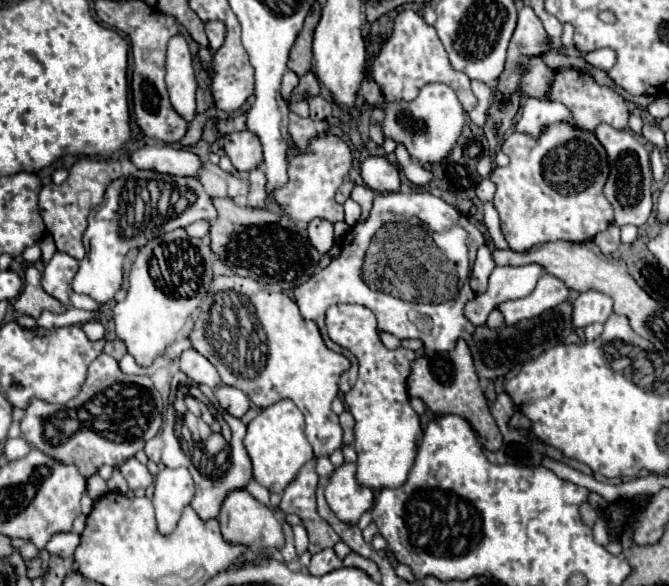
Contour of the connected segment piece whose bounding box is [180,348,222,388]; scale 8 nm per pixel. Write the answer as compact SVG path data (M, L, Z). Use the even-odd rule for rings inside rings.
M188 348L188 350L182 352L182 356L180 356L180 370L190 380L194 380L196 384L206 384L210 388L216 388L222 382L218 370L202 354L198 354L194 348Z

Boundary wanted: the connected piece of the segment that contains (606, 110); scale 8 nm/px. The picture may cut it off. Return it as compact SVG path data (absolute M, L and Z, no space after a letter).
M578 68L554 70L548 100L564 104L572 112L570 122L588 132L594 132L598 124L610 124L616 130L624 130L628 126L628 102L618 92L614 92L610 86L596 84L590 72L582 72Z

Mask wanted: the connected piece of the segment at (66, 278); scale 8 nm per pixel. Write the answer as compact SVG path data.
M56 252L52 260L46 264L42 274L42 288L68 306L68 290L70 282L78 270L78 260L68 256L66 252Z

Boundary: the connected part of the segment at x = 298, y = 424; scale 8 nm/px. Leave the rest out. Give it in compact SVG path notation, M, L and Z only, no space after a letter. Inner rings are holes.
M280 400L264 408L250 424L244 438L244 448L252 460L252 476L270 492L282 492L298 474L298 470L314 458L312 446L304 436L304 416L292 400Z

